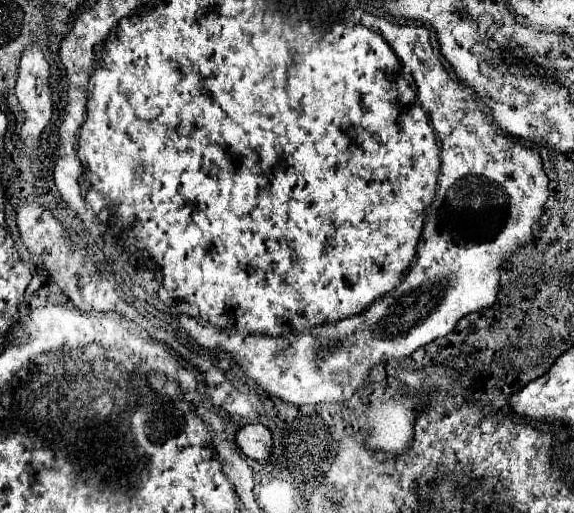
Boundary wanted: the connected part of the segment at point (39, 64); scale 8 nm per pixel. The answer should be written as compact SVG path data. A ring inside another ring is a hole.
M30 47L22 55L16 81L16 97L26 111L26 121L22 125L20 137L24 137L28 149L40 141L40 133L52 117L52 99L48 87L48 63L42 51Z

